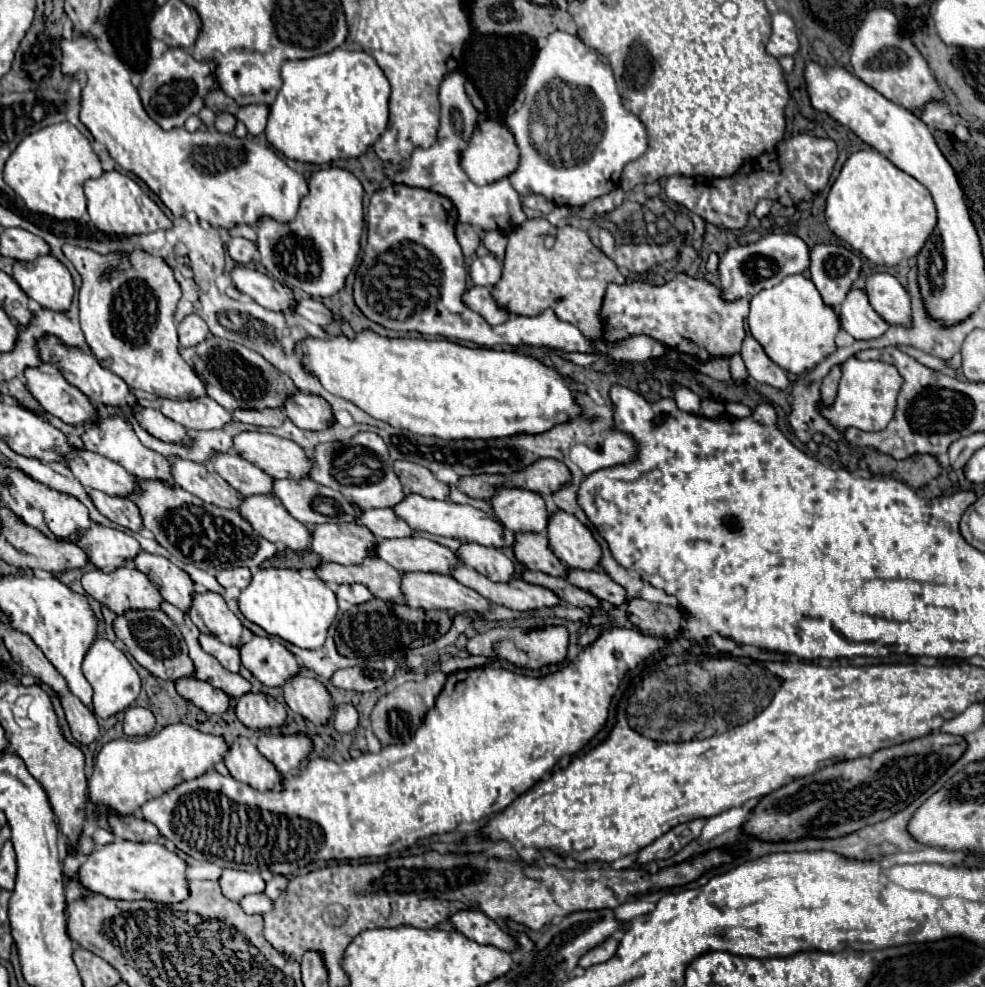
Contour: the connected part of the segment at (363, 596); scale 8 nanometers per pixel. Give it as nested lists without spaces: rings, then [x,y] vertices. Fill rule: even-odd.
[[[339,585],[335,593],[337,593],[339,599],[345,599],[345,601],[355,603],[355,605],[371,599],[371,593],[363,585]]]

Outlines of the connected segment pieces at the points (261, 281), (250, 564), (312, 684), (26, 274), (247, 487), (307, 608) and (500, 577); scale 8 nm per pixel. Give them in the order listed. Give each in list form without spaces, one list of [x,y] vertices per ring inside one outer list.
[[[235,267],[231,271],[231,279],[233,279],[233,285],[241,293],[253,297],[267,311],[283,313],[283,309],[287,309],[287,305],[291,305],[291,301],[295,301],[295,295],[287,285],[271,279],[269,275],[257,271],[257,269]]]
[[[141,481],[141,493],[131,495],[129,499],[139,507],[145,529],[149,529],[155,535],[155,539],[171,555],[175,555],[179,561],[191,563],[191,565],[195,565],[199,569],[211,567],[215,571],[223,571],[223,569],[233,569],[233,567],[247,567],[247,569],[255,571],[255,569],[259,569],[263,565],[263,561],[277,555],[275,543],[267,541],[265,537],[255,533],[255,529],[251,529],[251,523],[245,517],[239,517],[237,511],[229,511],[229,509],[221,509],[221,507],[203,503],[199,497],[187,493],[181,487],[177,489],[177,487],[171,487],[171,485],[163,483],[163,481]]]
[[[293,677],[283,685],[285,703],[291,711],[315,725],[327,725],[335,713],[331,693],[313,677]]]
[[[53,255],[37,257],[35,261],[17,261],[13,279],[41,307],[63,313],[71,307],[75,287],[69,269]]]
[[[215,453],[209,465],[243,497],[271,495],[273,479],[263,473],[263,469],[251,465],[243,457],[237,457],[235,453]]]
[[[267,567],[253,573],[249,587],[239,595],[239,609],[269,635],[277,635],[301,649],[319,649],[337,615],[337,599],[319,577],[303,577],[295,569]]]
[[[465,543],[457,551],[457,555],[467,565],[471,565],[475,571],[489,577],[491,581],[507,583],[507,581],[513,581],[513,577],[515,577],[515,563],[501,549],[483,547],[483,545],[475,545],[475,543]]]

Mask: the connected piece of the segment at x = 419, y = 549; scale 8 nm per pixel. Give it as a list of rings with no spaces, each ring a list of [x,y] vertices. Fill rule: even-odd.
[[[423,537],[381,539],[375,553],[395,569],[405,573],[421,571],[451,575],[461,563],[459,557],[455,557],[455,551]]]

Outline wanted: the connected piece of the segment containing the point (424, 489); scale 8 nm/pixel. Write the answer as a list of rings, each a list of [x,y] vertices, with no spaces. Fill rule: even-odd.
[[[395,461],[393,467],[407,493],[419,493],[429,499],[447,499],[449,485],[439,481],[429,469],[409,461]]]

